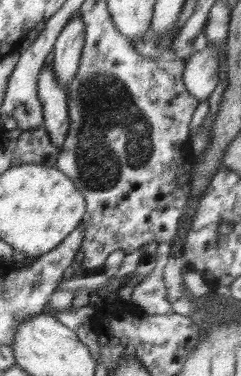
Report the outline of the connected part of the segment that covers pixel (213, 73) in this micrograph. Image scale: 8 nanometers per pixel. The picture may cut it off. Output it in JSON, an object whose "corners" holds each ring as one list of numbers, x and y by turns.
{"corners":[[207,46,193,53,185,61,183,81,186,90,197,100,207,101,218,86,220,78,220,51]]}

